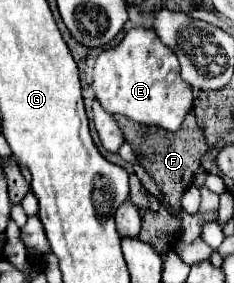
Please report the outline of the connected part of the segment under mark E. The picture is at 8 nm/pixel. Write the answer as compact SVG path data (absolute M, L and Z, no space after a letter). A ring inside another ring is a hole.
M130 29L124 39L108 51L102 51L92 71L96 99L110 115L126 115L142 125L156 125L166 131L178 131L188 115L194 95L180 77L176 55L166 47L152 29Z

